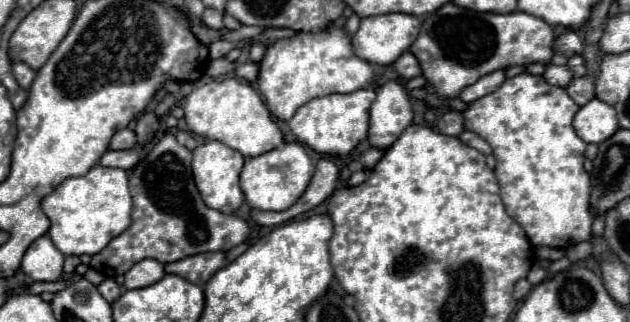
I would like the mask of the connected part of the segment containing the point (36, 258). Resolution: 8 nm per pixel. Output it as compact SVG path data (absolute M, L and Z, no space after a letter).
M42 235L26 249L20 269L32 281L58 281L62 277L62 265L64 255L54 247L48 235Z

